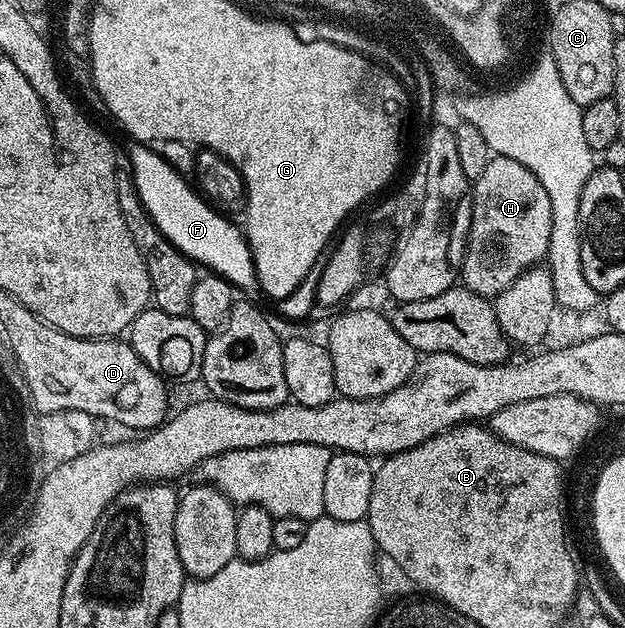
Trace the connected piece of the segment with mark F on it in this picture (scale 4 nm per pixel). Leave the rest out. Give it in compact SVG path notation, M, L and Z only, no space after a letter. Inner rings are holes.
M136 143L132 146L128 161L130 170L140 199L156 227L194 263L223 276L242 295L244 293L247 300L259 300L262 295L260 282L257 281L252 251L243 230L212 207L194 187L192 189L162 156L154 152L156 150L147 144Z

